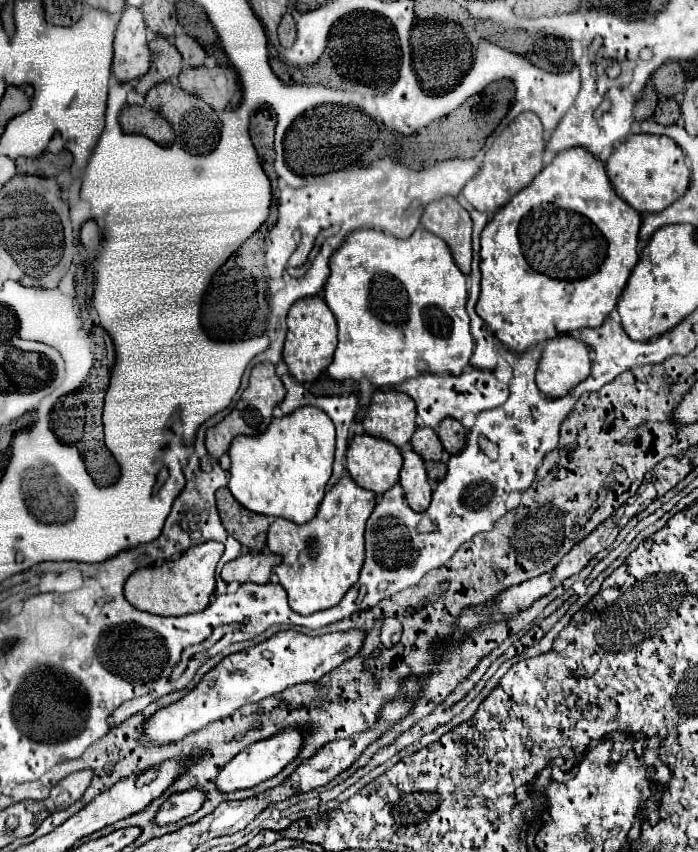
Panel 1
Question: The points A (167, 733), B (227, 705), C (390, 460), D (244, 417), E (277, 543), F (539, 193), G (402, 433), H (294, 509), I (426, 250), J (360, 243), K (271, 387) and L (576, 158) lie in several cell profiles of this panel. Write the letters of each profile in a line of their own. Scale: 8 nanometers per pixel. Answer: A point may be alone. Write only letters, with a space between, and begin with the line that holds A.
A B
C
D K
E
F L
G
H
I J

